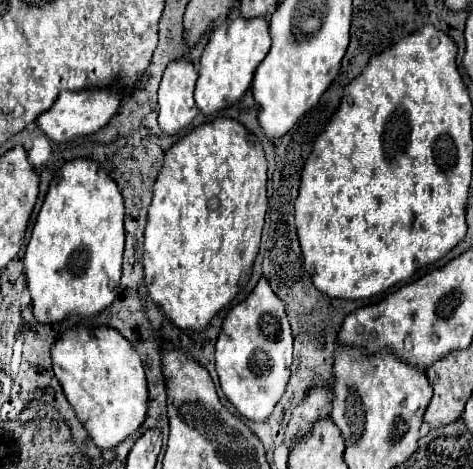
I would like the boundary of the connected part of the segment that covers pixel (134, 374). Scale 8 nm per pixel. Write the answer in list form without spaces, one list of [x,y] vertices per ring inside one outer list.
[[[74,328],[64,332],[58,342],[52,346],[52,360],[54,360],[54,374],[74,408],[78,420],[82,422],[84,430],[88,432],[90,440],[100,450],[112,450],[120,442],[124,442],[128,436],[136,434],[142,428],[142,422],[148,414],[148,386],[146,386],[146,374],[142,368],[140,356],[134,352],[132,344],[122,338],[114,328]]]

